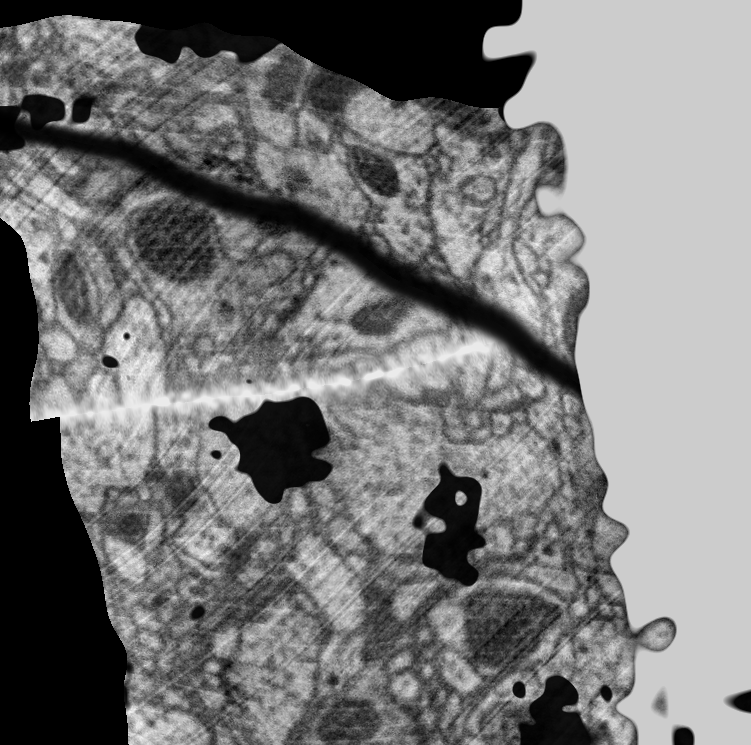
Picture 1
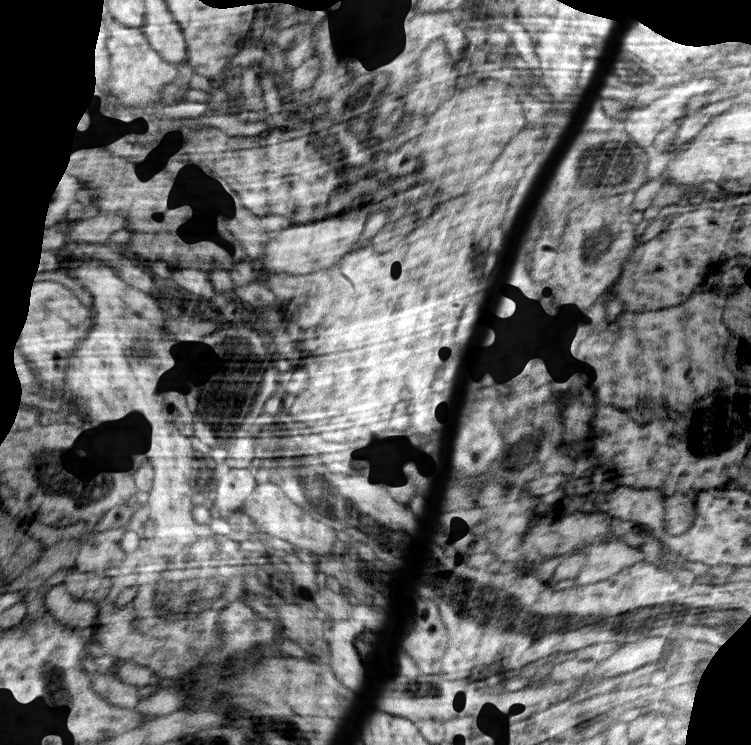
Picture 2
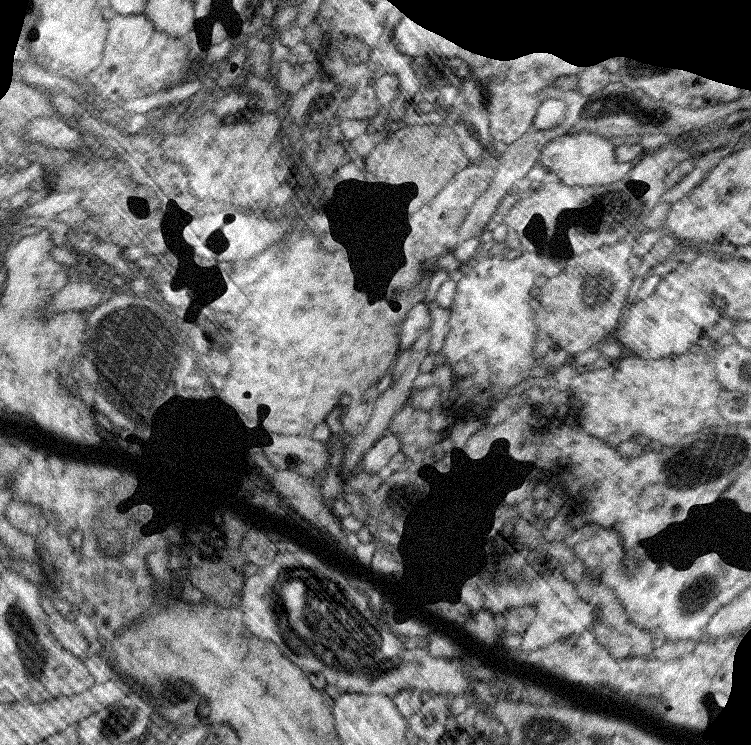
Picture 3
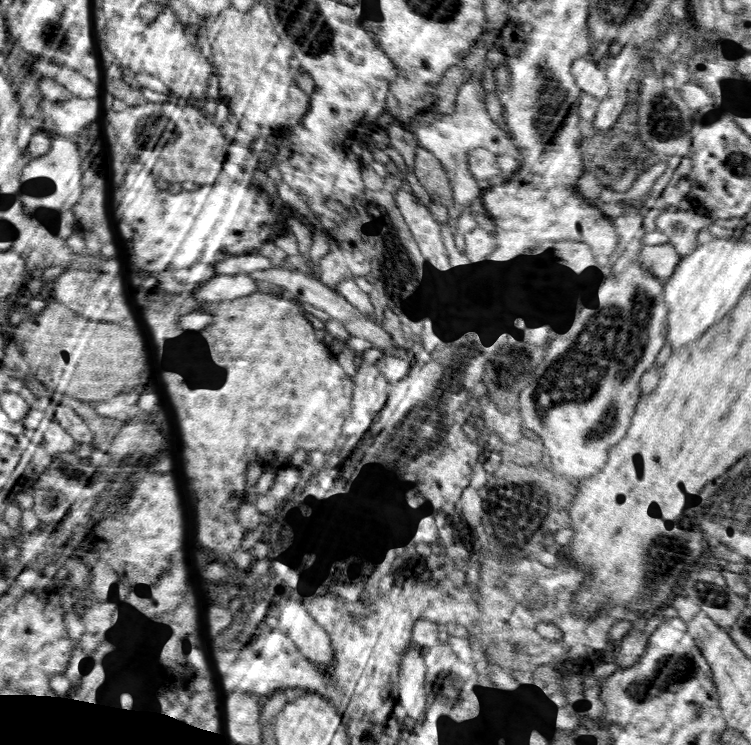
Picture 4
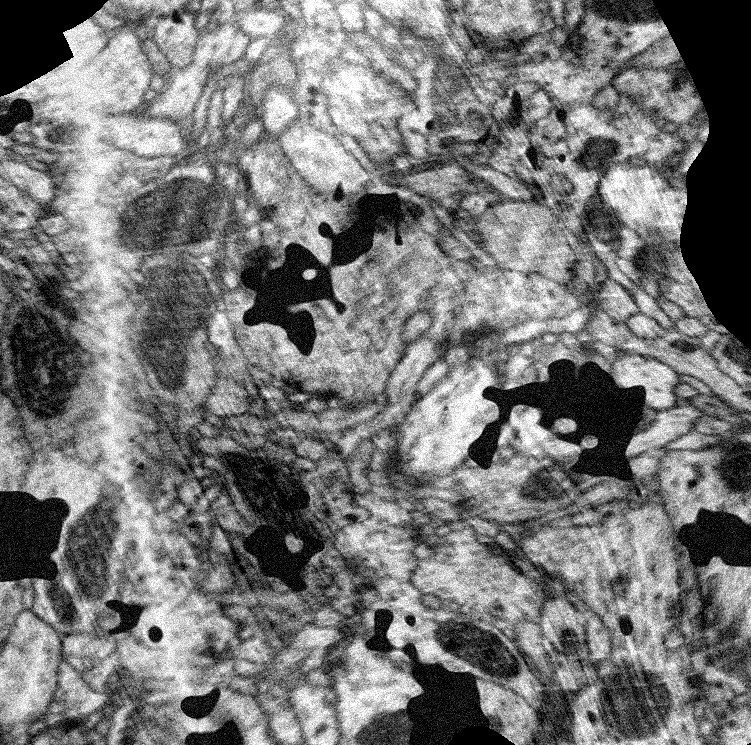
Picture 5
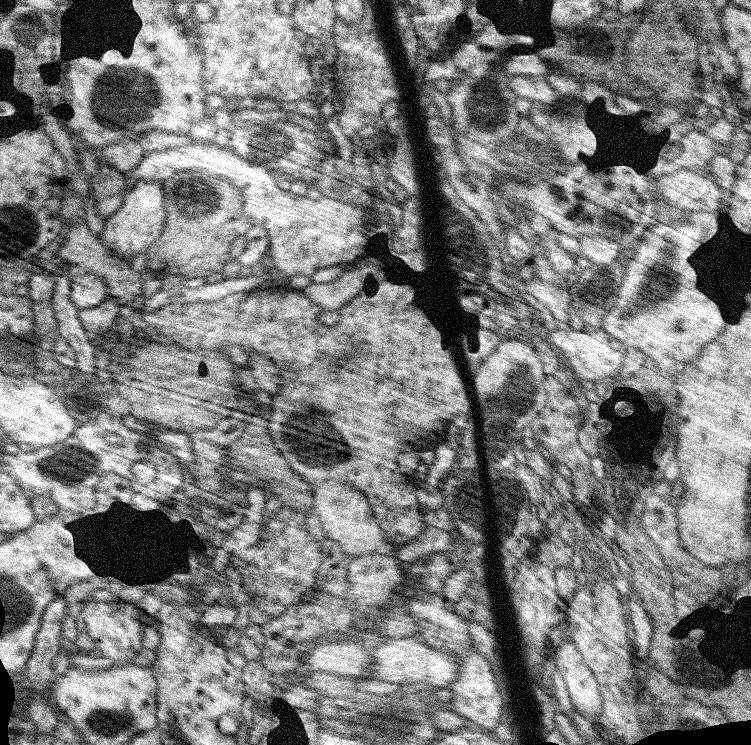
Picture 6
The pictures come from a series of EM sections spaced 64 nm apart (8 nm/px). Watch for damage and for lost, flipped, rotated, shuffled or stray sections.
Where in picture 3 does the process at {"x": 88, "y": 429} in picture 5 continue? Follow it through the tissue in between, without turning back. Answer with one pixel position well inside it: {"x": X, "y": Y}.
{"x": 258, "y": 548}

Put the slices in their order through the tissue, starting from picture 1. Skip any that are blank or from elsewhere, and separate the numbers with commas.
1, 2, 3, 4, 5, 6

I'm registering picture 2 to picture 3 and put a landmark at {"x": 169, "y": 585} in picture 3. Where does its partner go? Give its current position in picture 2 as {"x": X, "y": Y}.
{"x": 250, "y": 630}

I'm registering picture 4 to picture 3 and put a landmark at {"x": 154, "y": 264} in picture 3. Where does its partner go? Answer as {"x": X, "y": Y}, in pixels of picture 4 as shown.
{"x": 221, "y": 546}

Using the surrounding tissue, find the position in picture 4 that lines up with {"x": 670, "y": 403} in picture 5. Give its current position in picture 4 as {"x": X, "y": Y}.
{"x": 62, "y": 139}

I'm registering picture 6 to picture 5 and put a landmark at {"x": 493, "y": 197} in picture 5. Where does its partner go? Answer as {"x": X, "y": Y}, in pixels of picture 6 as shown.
{"x": 206, "y": 435}

